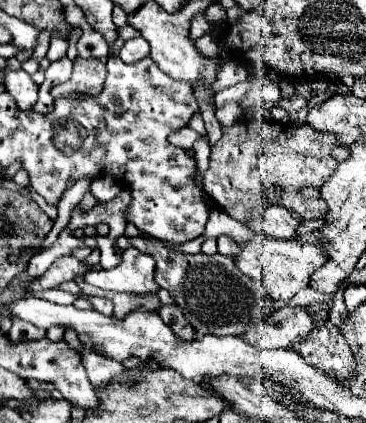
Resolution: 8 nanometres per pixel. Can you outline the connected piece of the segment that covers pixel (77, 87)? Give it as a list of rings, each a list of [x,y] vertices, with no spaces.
[[[106,57],[102,59],[82,59],[74,61],[72,77],[52,89],[52,97],[76,97],[76,95],[98,95],[106,79]]]

